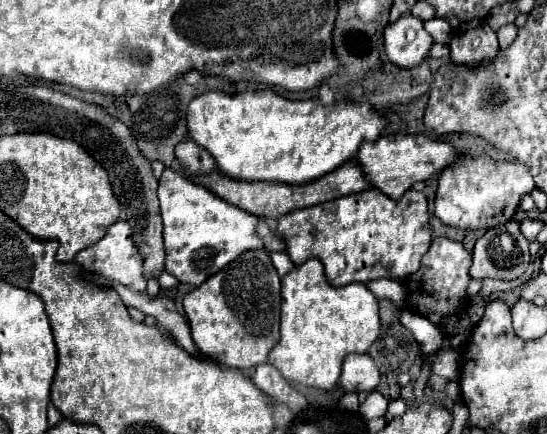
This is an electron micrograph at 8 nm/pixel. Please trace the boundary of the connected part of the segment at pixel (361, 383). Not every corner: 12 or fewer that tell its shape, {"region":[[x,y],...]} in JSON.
{"region":[[368,354],[344,360],[340,386],[346,392],[374,390],[380,370]]}

